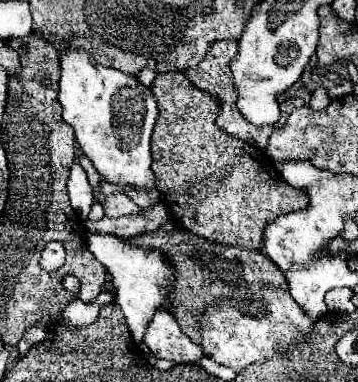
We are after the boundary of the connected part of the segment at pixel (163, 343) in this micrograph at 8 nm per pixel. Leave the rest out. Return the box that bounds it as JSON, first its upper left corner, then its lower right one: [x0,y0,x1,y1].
[144,310,203,363]

